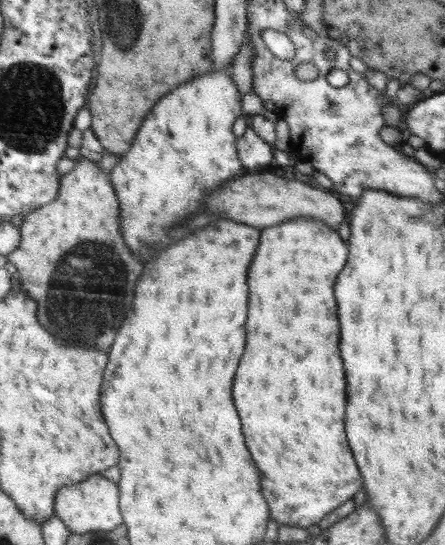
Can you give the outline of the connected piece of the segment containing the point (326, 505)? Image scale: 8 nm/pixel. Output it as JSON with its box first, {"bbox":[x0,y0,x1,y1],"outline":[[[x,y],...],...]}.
{"bbox":[234,217,362,529],"outline":[[[297,217],[262,229],[248,269],[250,347],[246,347],[236,379],[234,405],[242,419],[246,447],[260,469],[260,487],[270,507],[270,519],[280,526],[306,529],[317,525],[336,507],[352,499],[362,477],[344,433],[346,375],[340,359],[340,325],[334,301],[334,283],[346,265],[349,247],[337,231],[313,217]]]}

